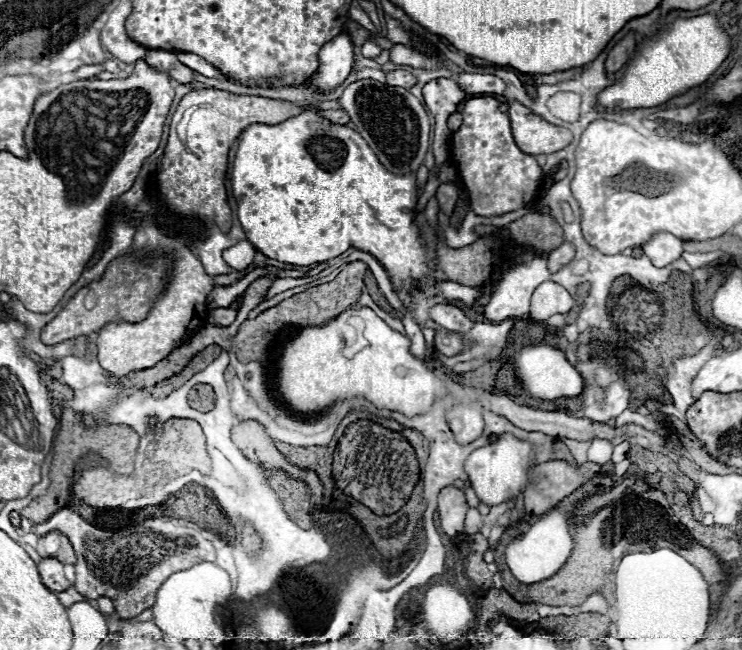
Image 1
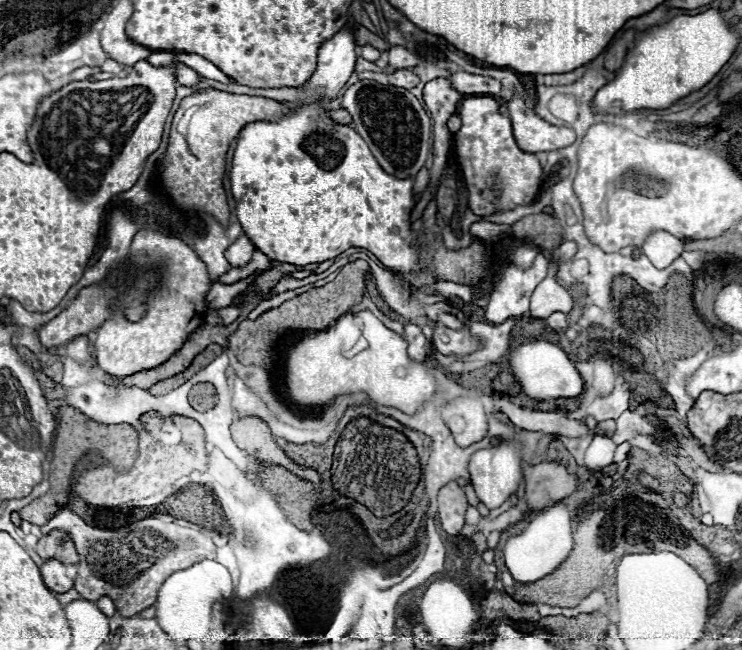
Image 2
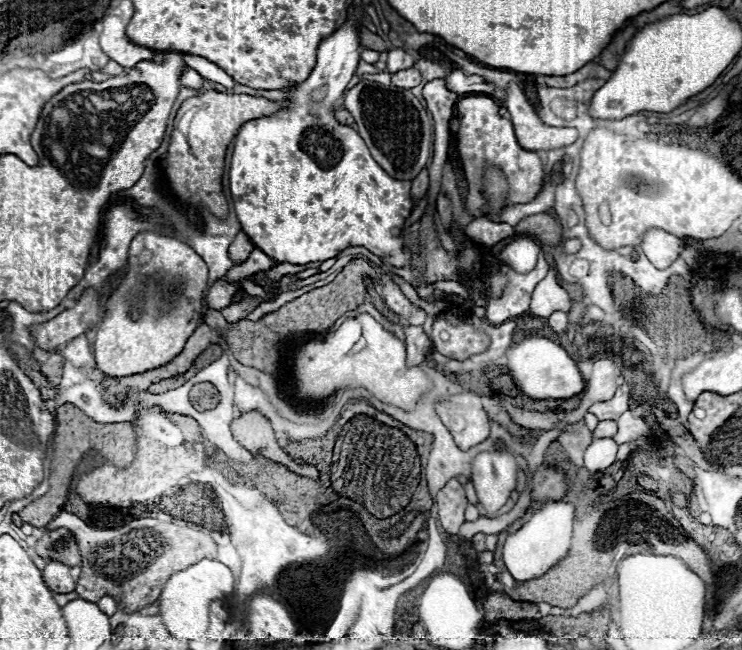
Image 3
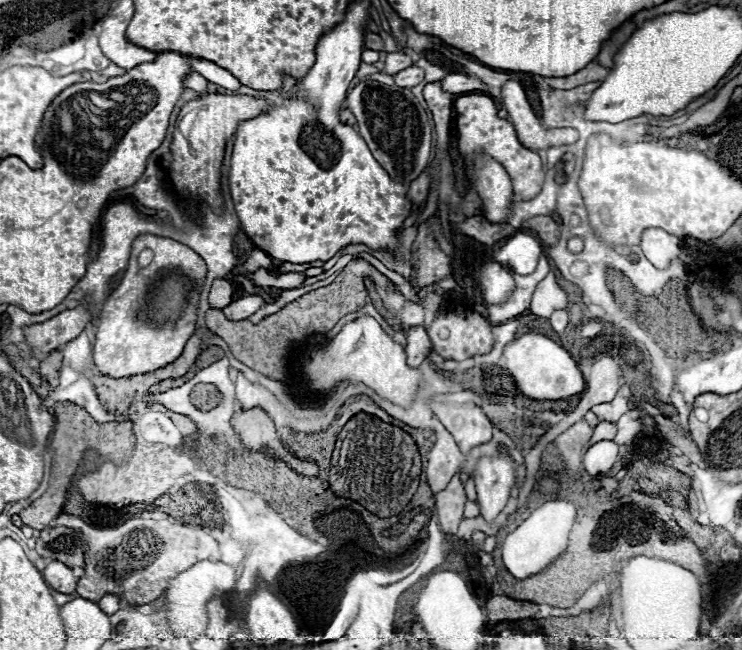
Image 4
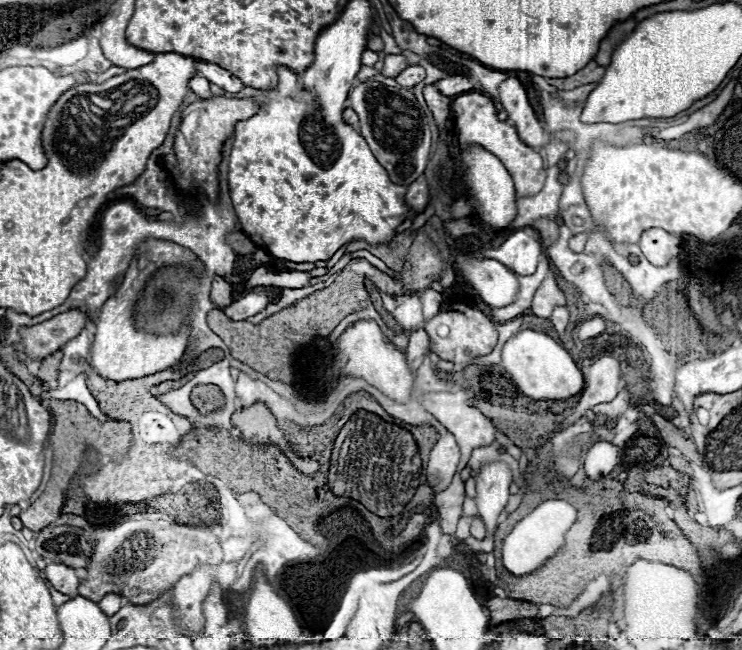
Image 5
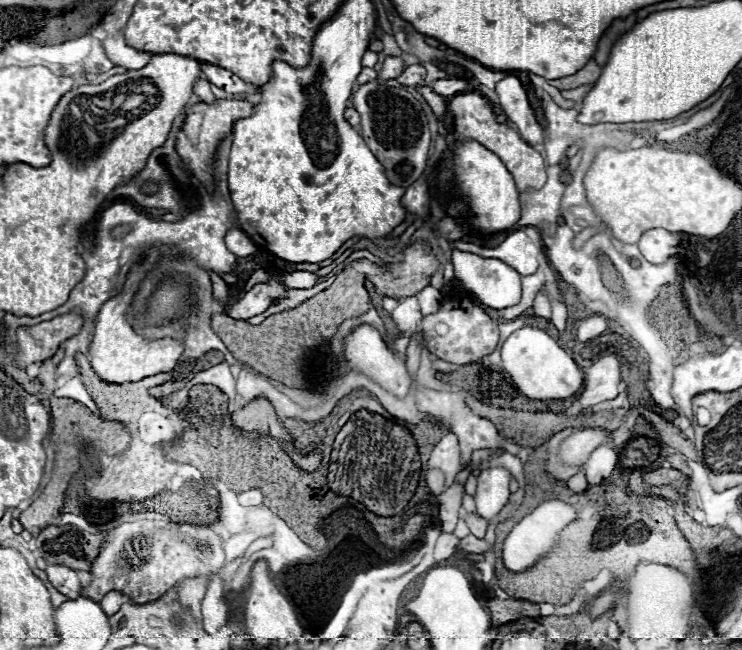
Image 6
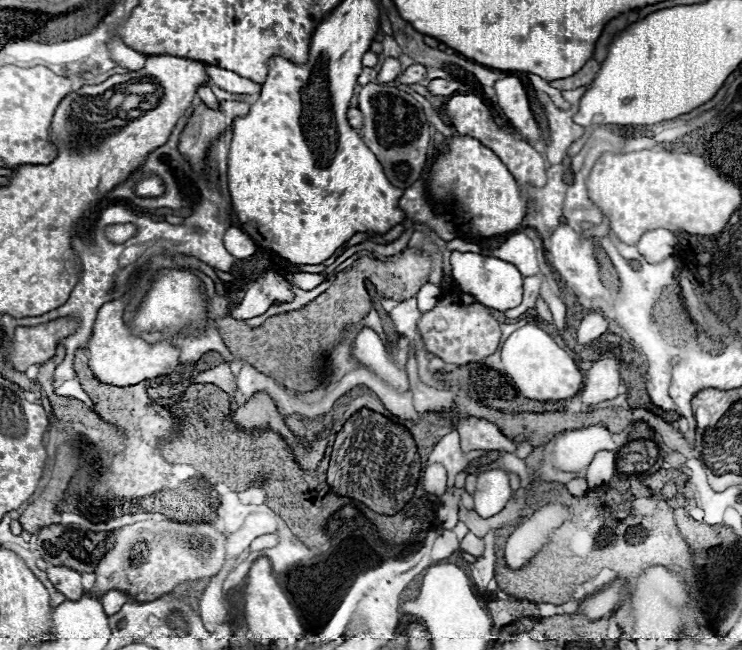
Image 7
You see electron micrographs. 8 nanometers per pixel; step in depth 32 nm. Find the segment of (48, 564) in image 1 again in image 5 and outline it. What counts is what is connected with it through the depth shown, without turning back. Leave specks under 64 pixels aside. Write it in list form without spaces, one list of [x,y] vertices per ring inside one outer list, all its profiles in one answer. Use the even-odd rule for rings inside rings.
[[[48,564],[44,568],[48,582],[62,594],[66,596],[78,596],[78,584],[80,580],[74,574],[74,568],[68,568],[64,564]]]

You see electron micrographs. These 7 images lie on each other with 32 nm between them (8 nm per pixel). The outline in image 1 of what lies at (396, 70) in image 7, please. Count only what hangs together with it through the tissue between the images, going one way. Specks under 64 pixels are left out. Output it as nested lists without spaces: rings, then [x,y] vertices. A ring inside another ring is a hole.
[[[396,44],[390,48],[390,62],[398,64],[398,66],[412,66],[412,68],[434,68],[436,60],[434,58],[426,58],[424,54],[410,50],[402,44]]]

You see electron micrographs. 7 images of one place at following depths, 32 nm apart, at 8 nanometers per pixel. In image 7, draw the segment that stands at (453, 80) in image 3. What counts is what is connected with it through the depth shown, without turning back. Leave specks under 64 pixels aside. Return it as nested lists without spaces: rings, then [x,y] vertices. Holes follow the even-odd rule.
[[[436,78],[436,80],[430,80],[428,82],[428,92],[432,96],[452,96],[454,92],[458,92],[460,86],[462,86],[460,82],[450,82],[450,80]]]

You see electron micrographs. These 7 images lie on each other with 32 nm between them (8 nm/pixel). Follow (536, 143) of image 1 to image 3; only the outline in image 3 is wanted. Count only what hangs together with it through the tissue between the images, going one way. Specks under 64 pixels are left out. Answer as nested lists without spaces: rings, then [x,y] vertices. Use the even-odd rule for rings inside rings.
[[[510,82],[506,88],[506,98],[504,104],[508,108],[510,120],[514,124],[516,138],[522,148],[538,152],[538,150],[552,150],[552,148],[562,148],[570,146],[578,138],[576,128],[552,128],[546,126],[532,106],[526,102],[522,88],[516,82]]]

